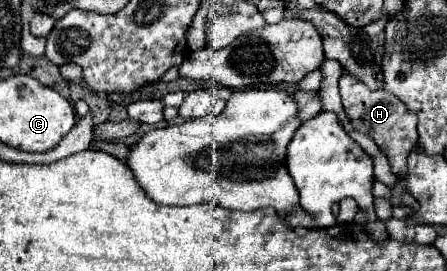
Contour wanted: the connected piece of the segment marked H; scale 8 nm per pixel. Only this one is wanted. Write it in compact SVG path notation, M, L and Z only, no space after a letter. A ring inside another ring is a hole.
M344 73L340 77L340 97L342 97L344 113L350 117L354 129L370 135L378 147L386 147L382 151L388 155L392 171L396 175L404 173L408 151L412 151L414 145L418 143L416 117L410 111L406 111L404 103L400 103L400 99L396 99L396 95L392 95L384 89L370 91L364 83L360 83L358 79L352 79L352 75L348 75L348 73Z

